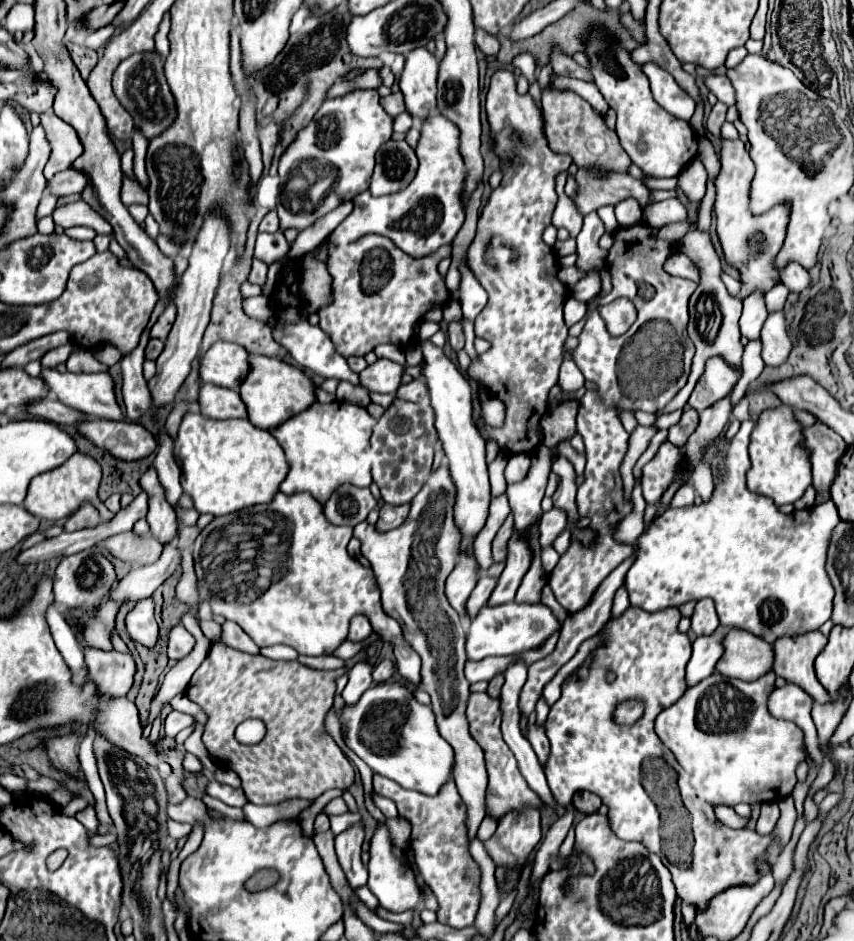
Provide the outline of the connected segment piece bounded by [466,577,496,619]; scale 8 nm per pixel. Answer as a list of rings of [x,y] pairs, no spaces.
[[[480,577],[476,589],[472,591],[472,595],[470,595],[468,603],[466,603],[466,611],[468,611],[470,619],[476,617],[476,613],[486,605],[486,599],[490,597],[494,587],[496,587],[496,579],[494,577]]]

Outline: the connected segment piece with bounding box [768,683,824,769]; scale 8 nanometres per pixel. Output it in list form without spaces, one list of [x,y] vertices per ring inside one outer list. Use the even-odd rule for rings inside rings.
[[[788,683],[782,689],[774,689],[768,701],[768,709],[774,717],[782,717],[788,719],[792,723],[796,723],[804,735],[806,735],[806,747],[808,747],[808,755],[812,757],[814,765],[820,769],[824,765],[824,755],[818,747],[818,737],[816,737],[816,727],[812,723],[810,711],[812,711],[814,699],[810,699],[810,695],[806,691],[802,691],[802,687]]]

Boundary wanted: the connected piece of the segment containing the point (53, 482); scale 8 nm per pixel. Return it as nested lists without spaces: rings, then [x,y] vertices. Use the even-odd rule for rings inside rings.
[[[74,453],[66,463],[62,463],[60,467],[42,473],[38,477],[32,479],[30,487],[28,487],[28,495],[26,495],[26,509],[40,517],[40,519],[62,519],[62,517],[70,517],[82,503],[92,503],[99,511],[102,521],[108,521],[114,517],[114,513],[110,512],[104,503],[98,499],[98,487],[100,487],[100,479],[102,479],[102,467],[100,463],[86,455],[86,453]]]

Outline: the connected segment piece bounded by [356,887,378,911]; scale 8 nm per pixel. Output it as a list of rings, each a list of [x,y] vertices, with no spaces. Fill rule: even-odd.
[[[358,887],[356,889],[356,895],[360,897],[360,901],[368,907],[368,909],[376,909],[378,907],[378,901],[376,901],[376,895],[372,891],[368,891],[368,887]]]

